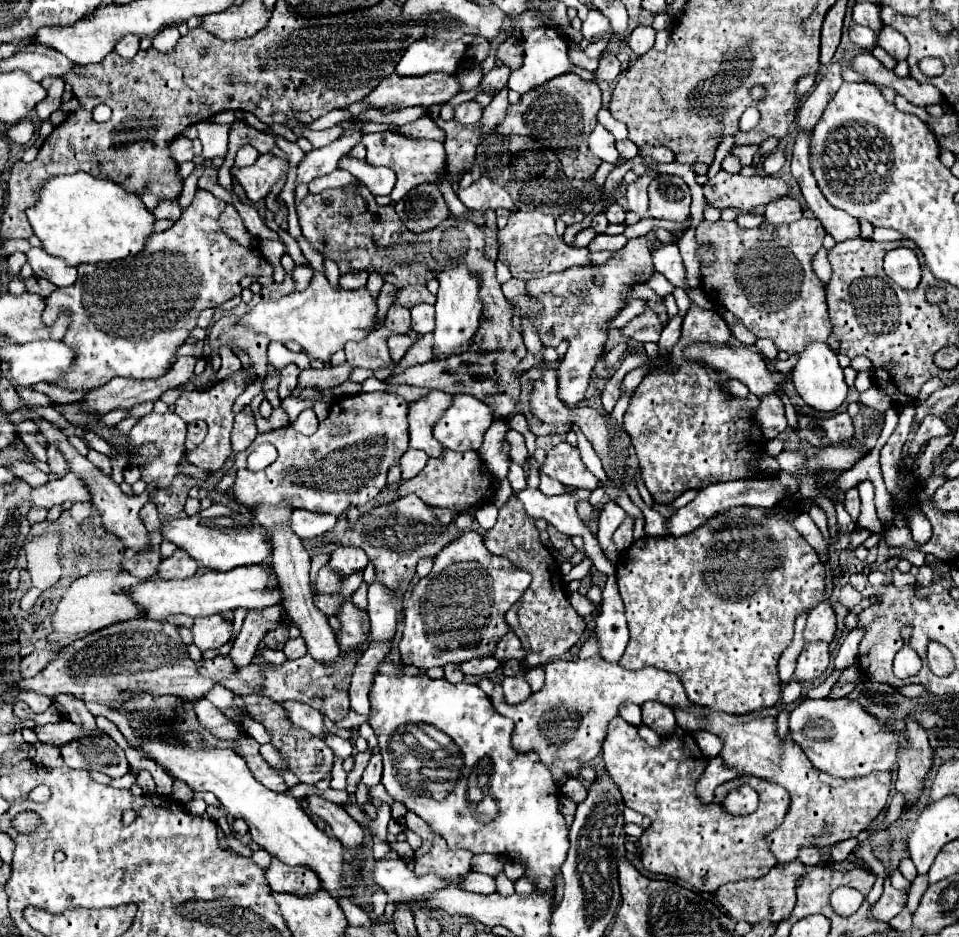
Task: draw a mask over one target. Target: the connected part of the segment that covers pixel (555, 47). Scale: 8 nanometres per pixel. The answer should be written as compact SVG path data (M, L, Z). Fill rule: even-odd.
M536 28L522 44L526 66L522 66L524 71L510 75L510 90L526 94L530 88L542 86L544 82L574 70L574 64L568 58L568 42L554 28Z

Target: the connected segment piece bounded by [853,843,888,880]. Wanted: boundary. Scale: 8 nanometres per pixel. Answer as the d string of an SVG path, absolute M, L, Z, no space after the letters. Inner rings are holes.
M865 843L859 845L857 849L853 851L853 853L858 858L867 863L871 867L873 873L883 877L884 880L886 877L888 877L886 870L884 870L884 866L882 866L882 864L880 864L880 861L874 857L869 844Z

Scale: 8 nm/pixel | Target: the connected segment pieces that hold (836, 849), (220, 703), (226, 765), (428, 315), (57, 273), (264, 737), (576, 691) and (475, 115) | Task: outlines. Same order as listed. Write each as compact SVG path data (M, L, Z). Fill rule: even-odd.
M848 838L848 840L844 840L844 842L834 844L834 846L828 850L830 862L842 862L842 860L846 860L846 858L852 854L852 850L856 848L856 844L858 844L856 838Z
M216 686L214 690L210 690L210 692L208 692L208 700L210 700L216 708L226 710L226 708L232 704L234 694L232 694L230 690L226 690L224 686Z
M166 738L166 740L142 740L142 748L144 752L148 752L150 756L154 756L154 760L166 768L170 774L174 774L178 780L184 780L194 792L212 792L220 802L222 808L234 816L244 820L250 826L250 836L252 840L264 848L266 852L270 852L272 856L276 856L278 860L282 860L284 864L296 866L302 864L310 870L316 872L316 876L320 878L320 884L324 890L330 890L330 894L334 894L336 900L340 898L350 898L352 892L342 884L342 866L344 866L344 848L336 838L330 838L326 832L318 830L316 824L310 820L310 816L302 810L302 806L298 804L296 798L288 796L288 794L278 794L268 790L266 786L262 786L248 770L244 758L240 754L236 754L234 750L226 748L226 750L216 750L216 748L208 748L208 750L190 750L186 748L182 742L178 742L176 738Z
M418 304L412 308L412 328L418 334L426 334L434 330L434 306Z
M32 248L28 254L28 264L34 268L34 274L38 278L46 278L52 284L60 286L72 286L77 280L77 268L68 266L68 262L62 262L62 258L52 258L42 248Z
M242 715L241 720L243 730L252 736L260 745L270 743L271 737L262 724L252 720L247 715Z
M592 634L576 662L568 660L552 660L544 666L546 682L540 692L534 692L528 700L520 702L518 706L508 706L504 702L502 688L496 686L492 694L492 704L496 710L512 718L516 722L516 730L512 736L514 746L520 752L536 750L540 760L552 768L558 766L566 774L578 774L578 768L598 756L602 750L602 742L606 736L608 722L618 716L620 702L634 702L644 704L648 700L662 702L666 706L680 706L682 710L690 710L692 704L684 694L682 682L676 674L660 670L660 668L646 668L646 670L626 670L618 662L604 662L600 658L596 636Z
M464 102L460 106L456 106L456 116L454 120L456 122L462 122L462 124L476 124L480 122L482 118L482 106L478 102Z

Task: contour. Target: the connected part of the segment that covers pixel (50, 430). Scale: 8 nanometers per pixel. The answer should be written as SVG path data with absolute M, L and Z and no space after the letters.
M34 418L34 422L40 424L40 434L46 436L48 444L58 444L58 448L60 448L62 454L64 454L64 458L66 458L66 460L70 462L70 466L72 466L70 470L88 482L88 486L90 486L90 490L92 490L92 504L94 504L94 508L98 508L98 512L100 512L100 516L102 516L102 522L104 522L104 528L106 528L108 532L116 534L116 536L124 542L124 546L126 546L130 552L142 552L142 550L146 550L146 548L148 548L148 532L146 532L146 528L144 528L144 524L142 524L142 520L140 520L140 516L138 516L140 508L146 504L146 492L144 492L142 496L132 496L132 498L126 496L126 494L120 490L120 486L112 482L110 476L102 474L96 466L92 466L92 462L88 462L88 458L84 458L84 456L78 454L78 450L68 442L68 438L62 434L60 428L56 428L52 422L42 420L42 418Z

